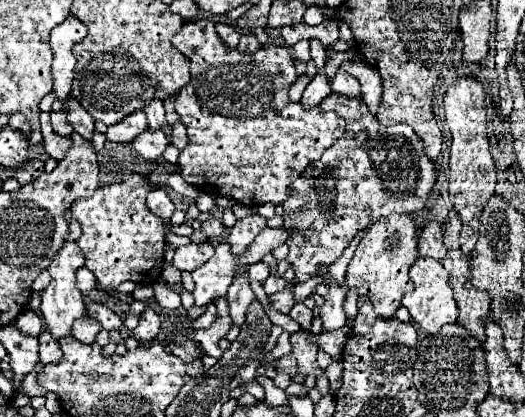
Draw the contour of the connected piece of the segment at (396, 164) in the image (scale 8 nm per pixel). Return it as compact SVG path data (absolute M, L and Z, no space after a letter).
M331 93L319 105L319 109L335 111L339 117L345 119L347 127L343 137L335 141L329 149L325 149L323 157L299 175L299 179L289 187L289 197L283 203L283 227L291 229L291 235L287 239L287 261L291 263L297 281L307 281L317 273L319 265L329 267L333 261L337 261L345 247L351 243L351 239L357 235L357 231L367 229L373 221L389 217L391 213L415 215L417 211L421 211L437 177L435 165L425 157L423 143L415 135L415 131L405 123L395 127L383 127L369 113L361 97L345 97L339 93Z

